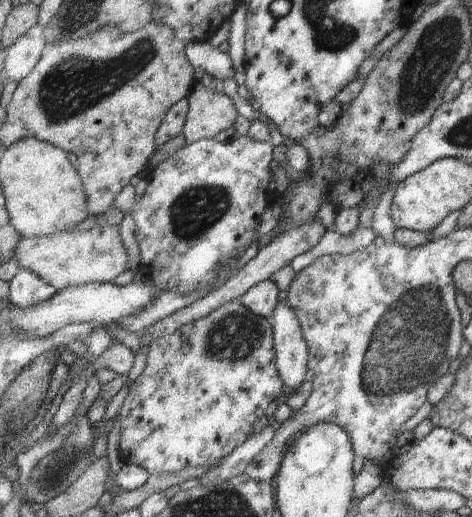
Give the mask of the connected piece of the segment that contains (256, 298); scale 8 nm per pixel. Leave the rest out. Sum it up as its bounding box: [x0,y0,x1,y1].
[241,279,280,319]

